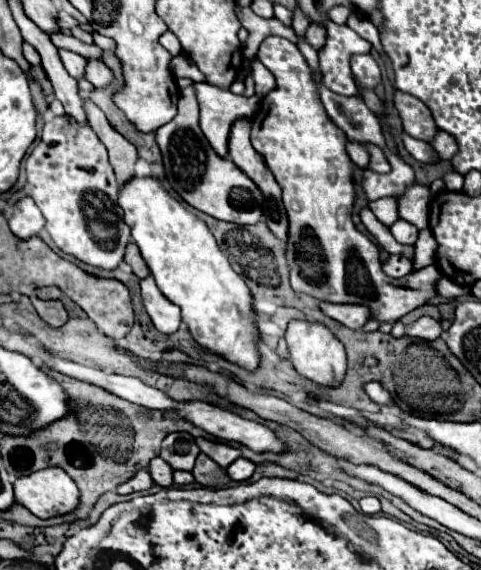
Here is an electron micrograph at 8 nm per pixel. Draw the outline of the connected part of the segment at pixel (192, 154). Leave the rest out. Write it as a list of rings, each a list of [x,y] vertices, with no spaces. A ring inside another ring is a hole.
[[[194,85],[180,91],[178,115],[164,127],[156,131],[156,143],[162,151],[164,173],[170,187],[194,209],[218,219],[236,223],[240,227],[254,225],[262,217],[262,193],[258,187],[230,161],[214,153],[210,143],[198,125],[198,101],[194,95]]]

